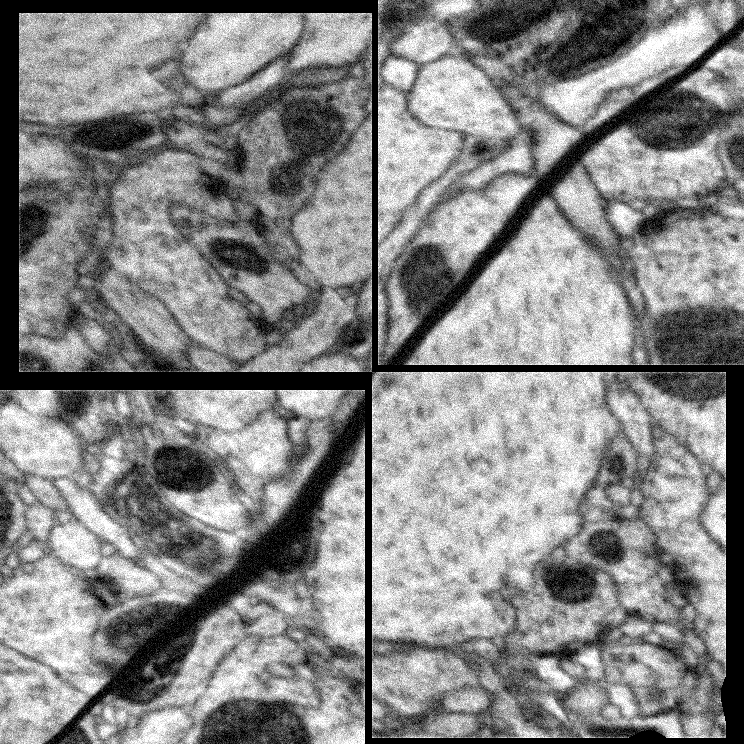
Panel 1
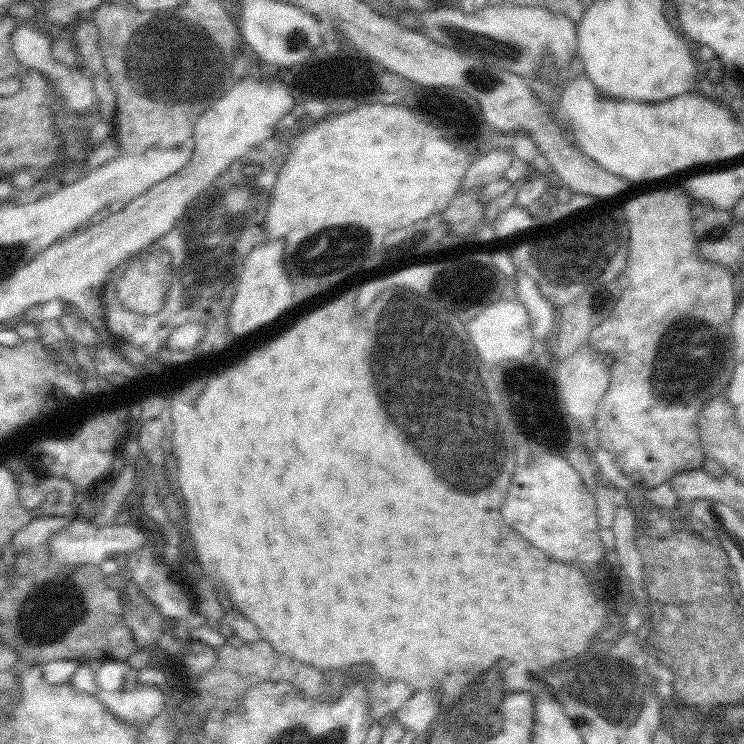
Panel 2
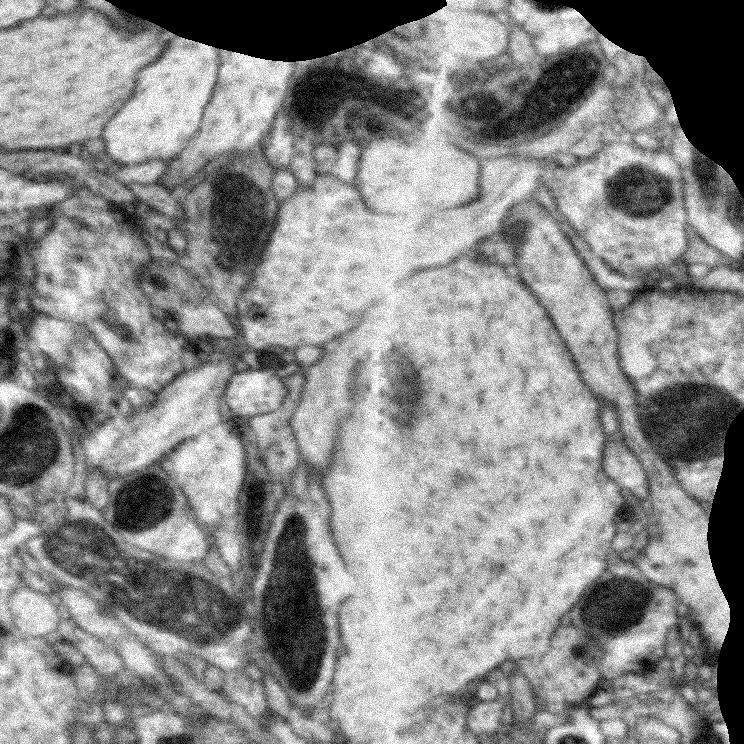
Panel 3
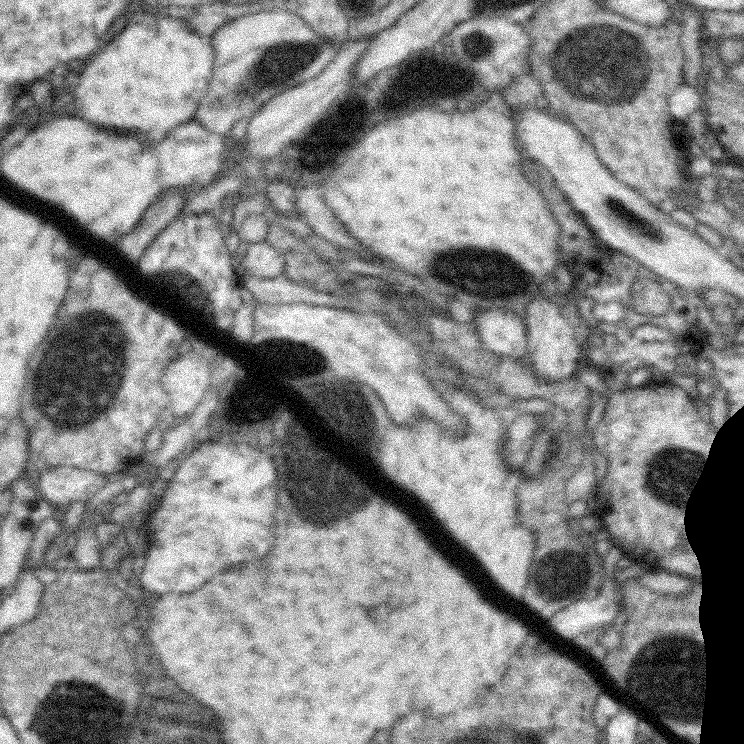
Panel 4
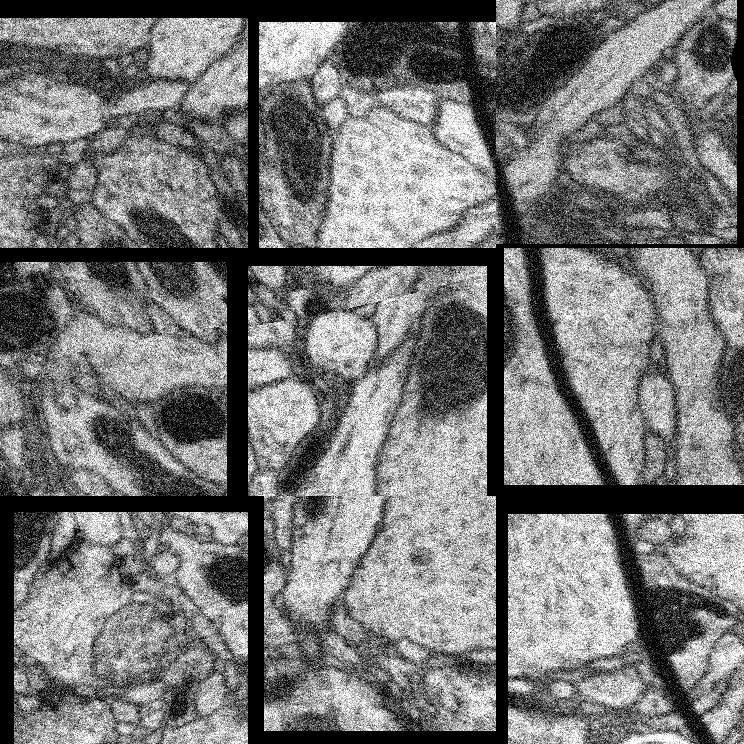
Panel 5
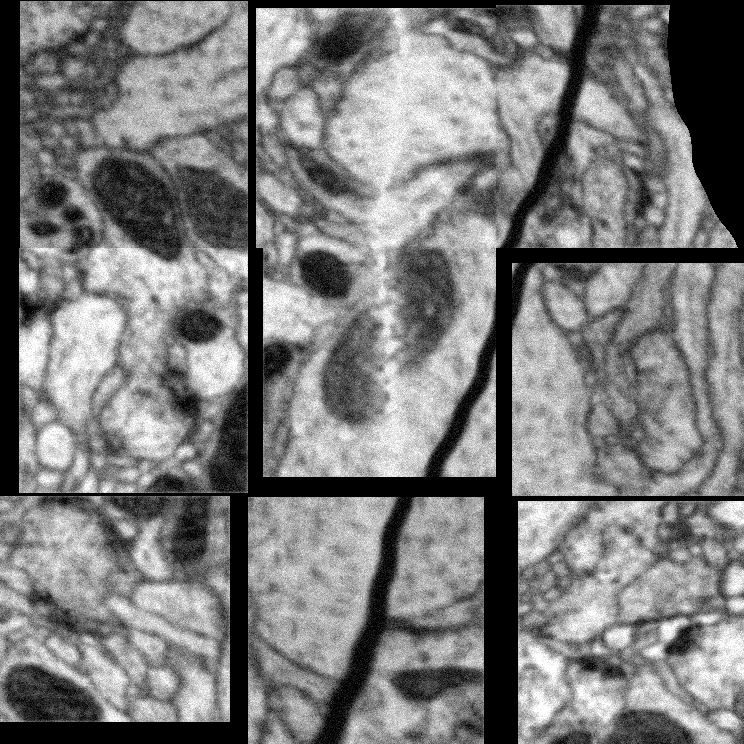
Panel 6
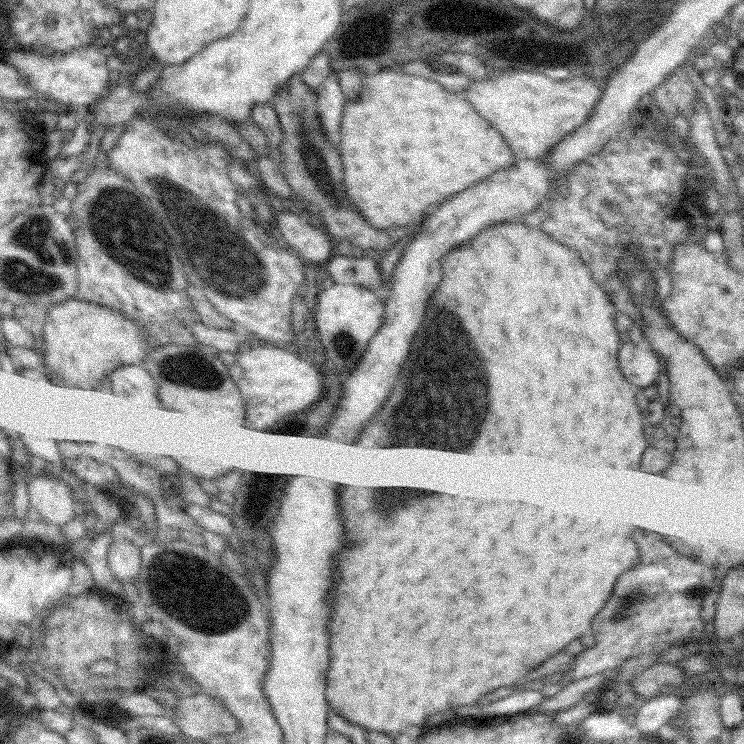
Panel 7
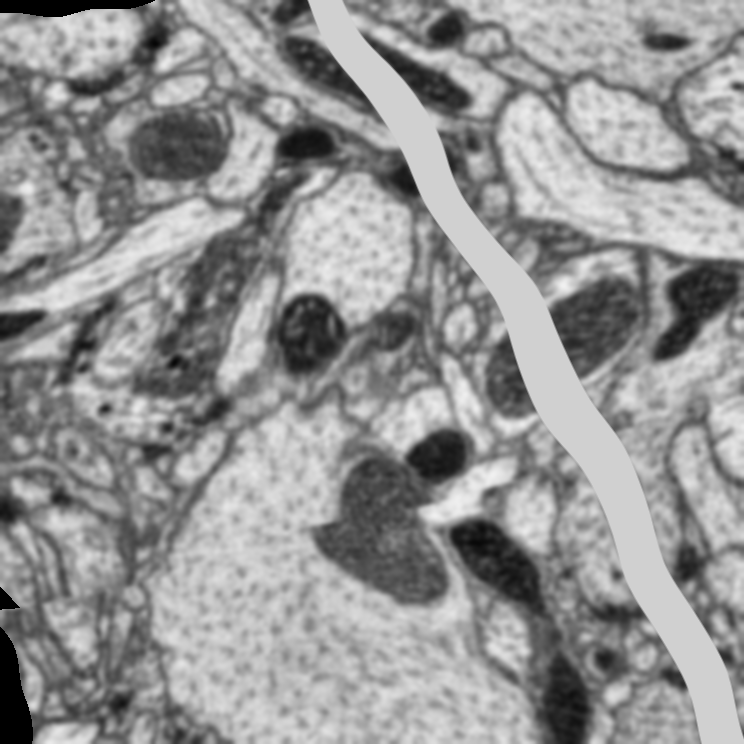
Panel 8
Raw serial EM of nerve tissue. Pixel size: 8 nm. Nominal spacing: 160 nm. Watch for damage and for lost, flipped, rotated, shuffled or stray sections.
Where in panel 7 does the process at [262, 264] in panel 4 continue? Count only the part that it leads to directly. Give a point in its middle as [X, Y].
[316, 245]

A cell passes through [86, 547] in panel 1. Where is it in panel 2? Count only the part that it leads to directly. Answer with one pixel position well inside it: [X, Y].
[695, 484]

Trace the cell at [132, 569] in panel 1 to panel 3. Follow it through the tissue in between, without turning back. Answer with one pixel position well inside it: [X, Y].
[108, 663]

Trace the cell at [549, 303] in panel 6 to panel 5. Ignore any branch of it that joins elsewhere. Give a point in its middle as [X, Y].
[658, 397]

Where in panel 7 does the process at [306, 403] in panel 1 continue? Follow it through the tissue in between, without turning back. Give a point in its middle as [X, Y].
[347, 320]

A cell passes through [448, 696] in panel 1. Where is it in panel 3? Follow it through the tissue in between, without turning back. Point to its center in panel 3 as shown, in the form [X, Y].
[483, 718]

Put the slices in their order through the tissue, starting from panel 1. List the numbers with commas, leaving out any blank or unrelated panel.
1, 3, 5, 7, 6, 8, 2, 4

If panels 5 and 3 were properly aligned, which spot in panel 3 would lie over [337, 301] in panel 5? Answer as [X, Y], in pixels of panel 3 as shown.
[298, 354]

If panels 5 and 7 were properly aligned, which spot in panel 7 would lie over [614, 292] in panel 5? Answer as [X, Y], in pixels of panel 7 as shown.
[590, 286]

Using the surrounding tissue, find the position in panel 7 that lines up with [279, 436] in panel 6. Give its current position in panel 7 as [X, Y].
[308, 549]

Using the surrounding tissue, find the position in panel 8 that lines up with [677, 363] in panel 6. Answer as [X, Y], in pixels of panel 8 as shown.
[69, 545]

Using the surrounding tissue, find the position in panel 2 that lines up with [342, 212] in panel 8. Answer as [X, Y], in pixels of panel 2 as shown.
[375, 147]

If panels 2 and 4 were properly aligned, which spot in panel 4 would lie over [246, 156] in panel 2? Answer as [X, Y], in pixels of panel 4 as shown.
[538, 161]

